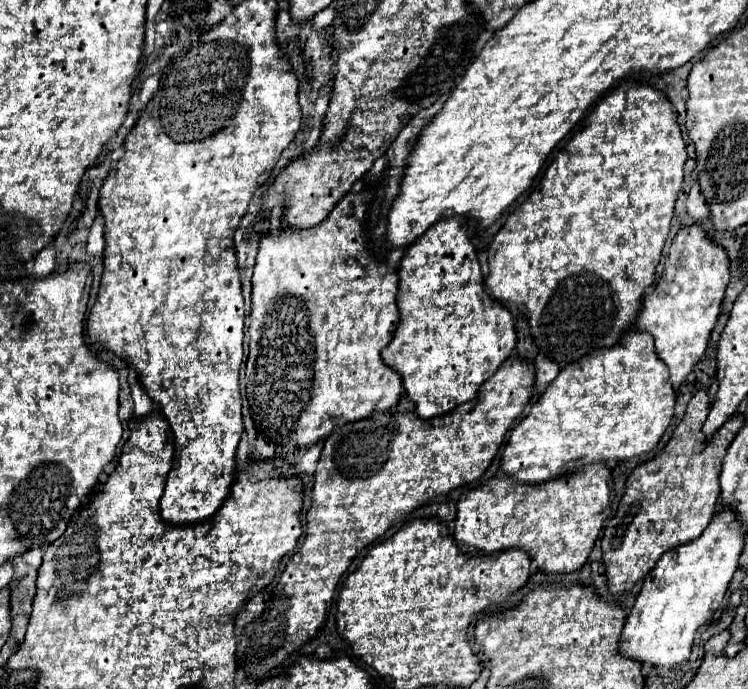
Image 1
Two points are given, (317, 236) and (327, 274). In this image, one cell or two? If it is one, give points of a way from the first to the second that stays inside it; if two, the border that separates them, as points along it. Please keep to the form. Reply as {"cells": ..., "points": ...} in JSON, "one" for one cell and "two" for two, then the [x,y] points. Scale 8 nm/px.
{"cells":"one","points":[[321,255]]}

